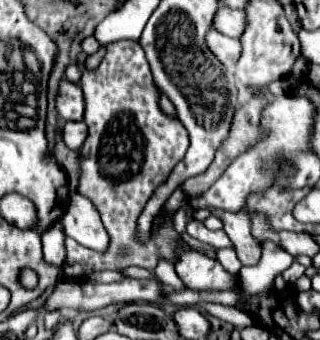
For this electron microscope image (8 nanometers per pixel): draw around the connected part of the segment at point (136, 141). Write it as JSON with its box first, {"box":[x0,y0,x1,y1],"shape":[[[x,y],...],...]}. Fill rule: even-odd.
{"box":[61,40,191,282],"shape":[[[117,40],[113,44],[107,44],[107,54],[103,56],[99,68],[93,70],[93,72],[87,72],[83,68],[85,58],[87,58],[87,54],[79,56],[79,68],[83,70],[81,88],[83,88],[83,94],[85,94],[85,122],[89,126],[89,136],[87,136],[87,140],[81,146],[81,152],[79,152],[81,174],[79,174],[77,192],[87,196],[91,202],[95,202],[95,208],[101,212],[101,220],[103,220],[103,226],[109,234],[111,244],[109,244],[107,252],[95,252],[95,250],[89,250],[89,248],[81,246],[81,244],[73,244],[73,239],[67,237],[65,239],[65,262],[61,266],[63,268],[63,280],[79,282],[79,280],[85,280],[95,270],[125,270],[129,266],[141,266],[141,268],[155,270],[155,266],[161,258],[175,264],[177,254],[175,254],[171,244],[177,244],[183,250],[191,250],[191,246],[173,228],[173,214],[175,212],[165,212],[163,224],[149,232],[149,240],[147,240],[149,246],[147,248],[143,248],[139,252],[139,250],[133,250],[133,246],[139,240],[137,238],[137,218],[141,216],[141,212],[143,212],[147,200],[153,196],[155,188],[159,188],[159,184],[165,184],[171,168],[175,168],[175,164],[179,160],[183,160],[183,156],[189,148],[189,134],[179,120],[167,118],[159,110],[159,104],[157,104],[159,96],[157,96],[157,90],[153,86],[151,68],[149,68],[149,62],[145,58],[143,48],[137,42]],[[153,240],[159,240],[163,244],[161,252],[157,250]],[[119,250],[127,250],[127,254],[121,256]]]}

